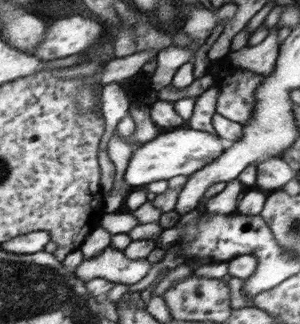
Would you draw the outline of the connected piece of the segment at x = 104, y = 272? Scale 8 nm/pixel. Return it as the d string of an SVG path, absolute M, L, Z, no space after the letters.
M109 246L100 256L84 259L75 274L86 283L94 278L106 278L111 282L130 285L147 278L151 264L148 258L131 260L124 250Z

